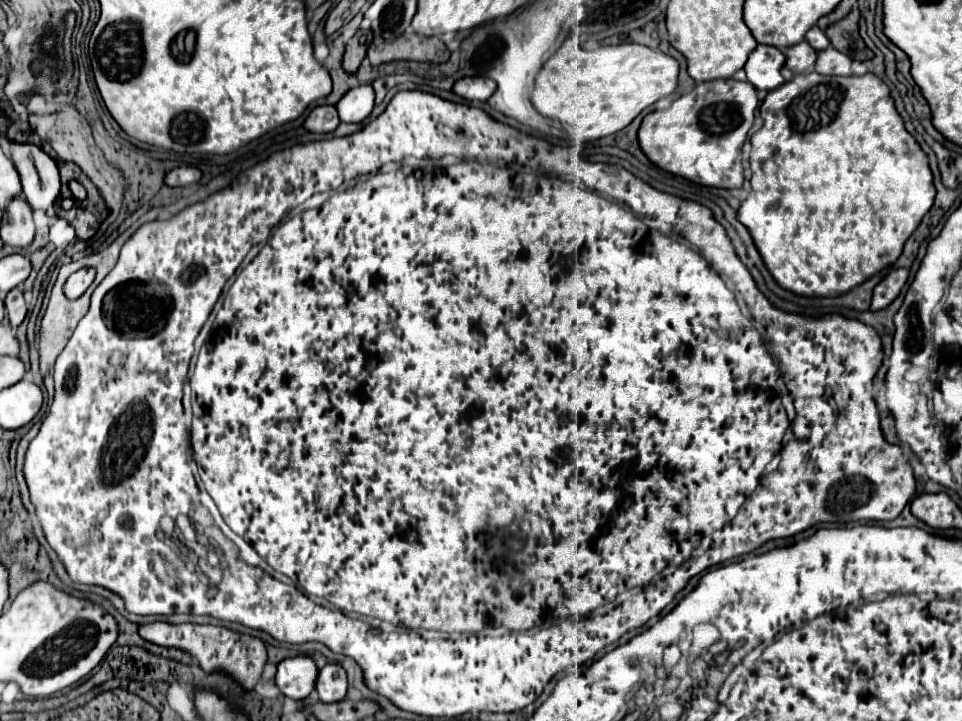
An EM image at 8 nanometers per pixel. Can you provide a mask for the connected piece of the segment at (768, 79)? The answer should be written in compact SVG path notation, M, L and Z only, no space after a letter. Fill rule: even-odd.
M757 45L745 63L747 79L761 91L771 91L785 83L781 75L781 67L785 63L785 55L777 47Z

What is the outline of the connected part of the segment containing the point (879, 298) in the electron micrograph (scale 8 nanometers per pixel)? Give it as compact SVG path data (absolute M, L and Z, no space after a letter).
M895 267L891 269L883 281L875 287L873 291L873 301L871 301L871 311L879 311L883 307L887 307L901 291L901 287L905 285L909 277L909 269L907 267Z

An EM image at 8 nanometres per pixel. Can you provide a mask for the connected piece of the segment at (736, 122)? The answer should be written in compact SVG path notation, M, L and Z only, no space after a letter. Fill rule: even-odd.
M713 79L697 83L693 91L675 99L667 109L655 109L643 117L639 145L655 165L673 175L709 187L741 187L745 179L741 147L753 125L757 105L757 89L749 81Z

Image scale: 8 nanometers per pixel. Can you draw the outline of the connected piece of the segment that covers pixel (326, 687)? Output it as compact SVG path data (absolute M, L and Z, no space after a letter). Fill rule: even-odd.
M325 665L317 677L317 693L325 703L341 701L347 693L347 673L341 665Z

